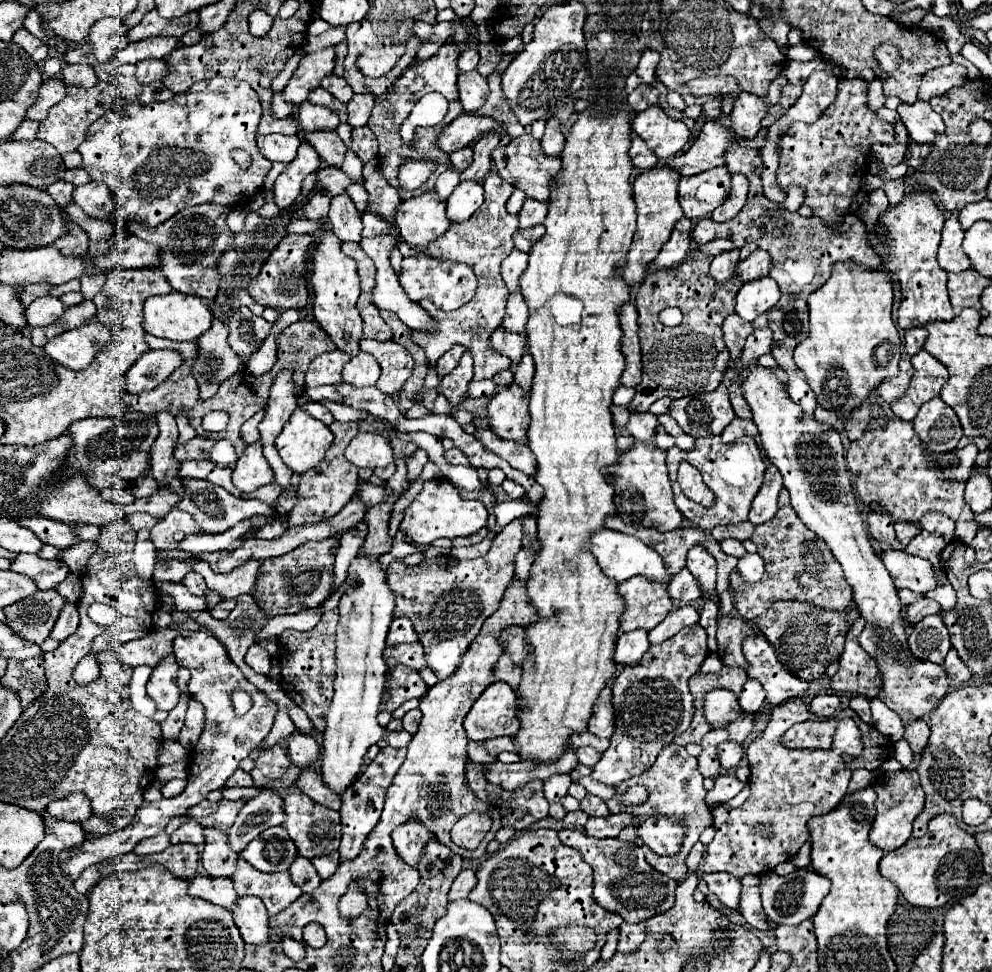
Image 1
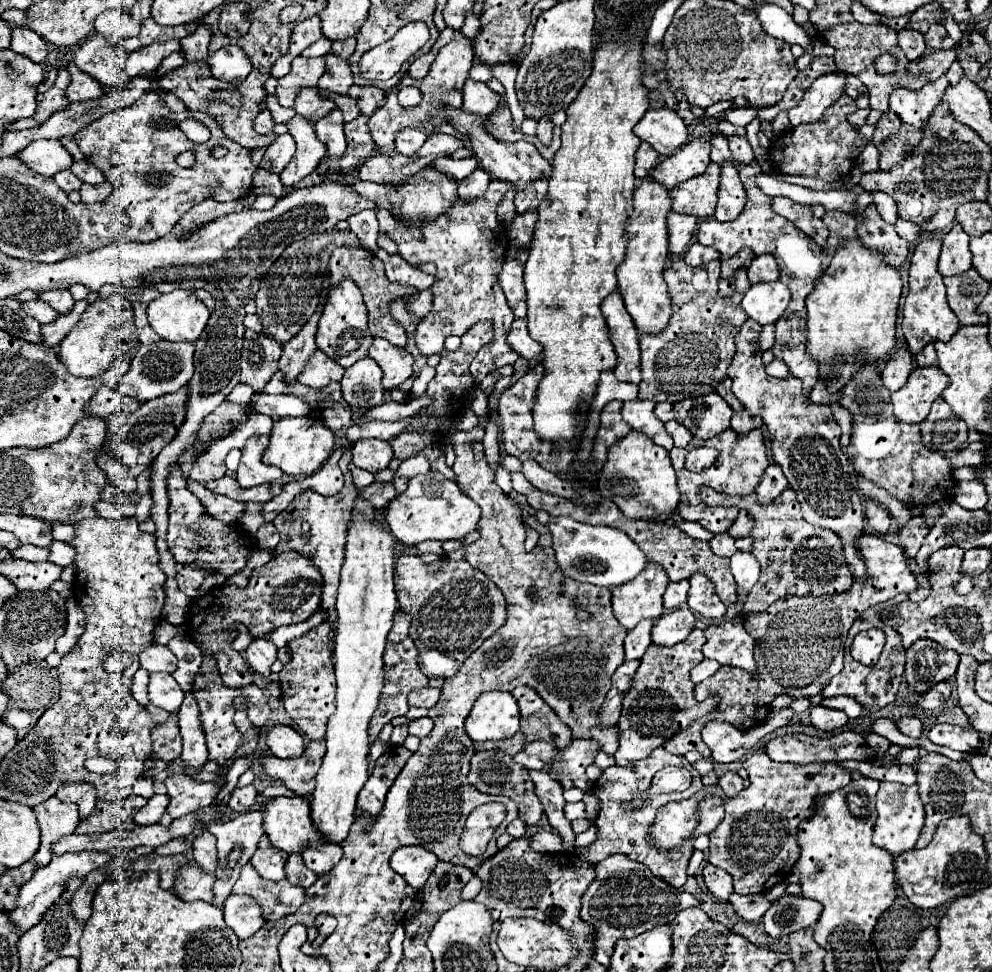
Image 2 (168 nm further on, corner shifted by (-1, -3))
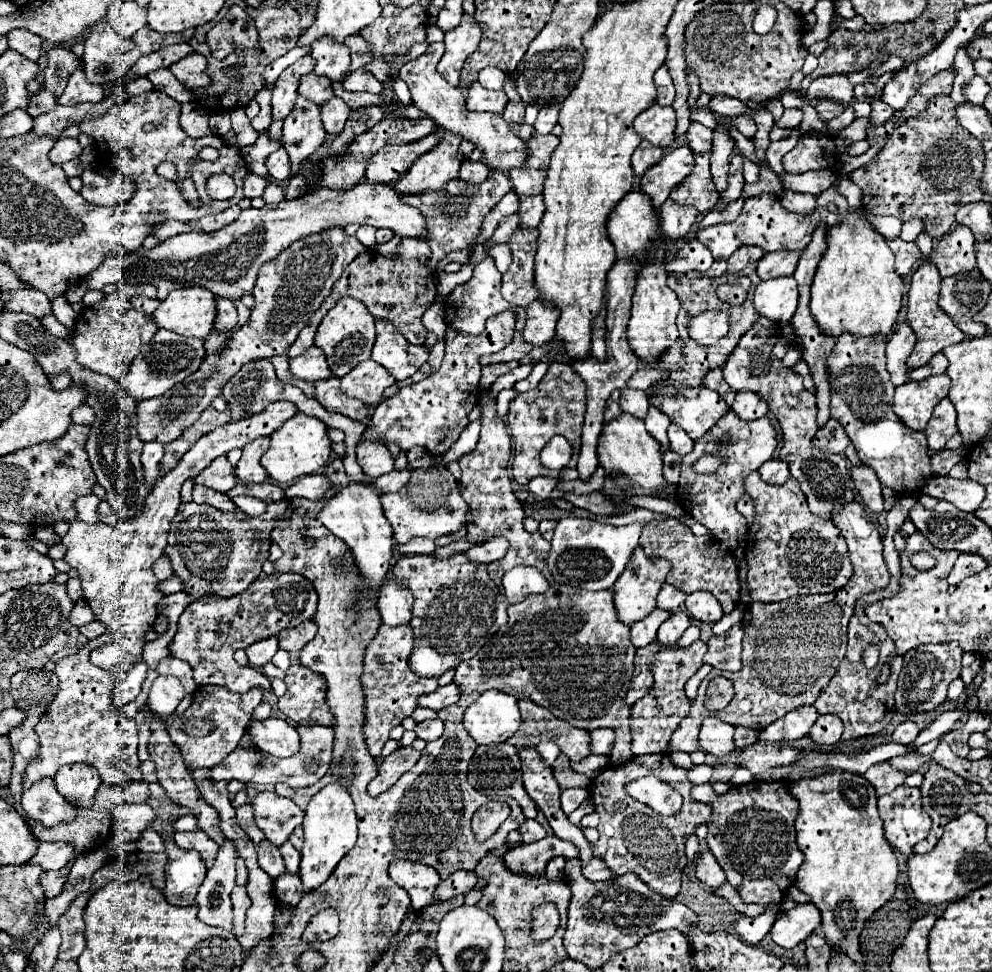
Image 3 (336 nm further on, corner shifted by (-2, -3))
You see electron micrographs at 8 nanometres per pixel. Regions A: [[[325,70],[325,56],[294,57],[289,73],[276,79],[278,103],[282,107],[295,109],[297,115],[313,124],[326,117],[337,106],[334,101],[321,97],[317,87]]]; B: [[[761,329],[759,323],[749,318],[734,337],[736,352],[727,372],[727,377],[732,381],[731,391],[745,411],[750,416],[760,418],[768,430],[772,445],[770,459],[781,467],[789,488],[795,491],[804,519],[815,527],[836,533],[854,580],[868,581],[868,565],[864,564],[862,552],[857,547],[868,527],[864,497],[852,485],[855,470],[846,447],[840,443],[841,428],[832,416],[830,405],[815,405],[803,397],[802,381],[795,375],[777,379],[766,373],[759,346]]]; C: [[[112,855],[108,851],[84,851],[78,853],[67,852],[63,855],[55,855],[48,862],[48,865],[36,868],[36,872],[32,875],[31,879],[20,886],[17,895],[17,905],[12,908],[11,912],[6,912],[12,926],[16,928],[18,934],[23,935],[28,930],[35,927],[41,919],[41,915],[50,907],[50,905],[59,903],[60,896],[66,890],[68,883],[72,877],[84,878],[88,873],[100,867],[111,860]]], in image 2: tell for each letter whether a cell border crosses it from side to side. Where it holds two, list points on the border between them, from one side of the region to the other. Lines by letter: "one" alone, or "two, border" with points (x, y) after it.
A: two, border (316, 87), (303, 88), (295, 96), (293, 107)
B: one
C: one

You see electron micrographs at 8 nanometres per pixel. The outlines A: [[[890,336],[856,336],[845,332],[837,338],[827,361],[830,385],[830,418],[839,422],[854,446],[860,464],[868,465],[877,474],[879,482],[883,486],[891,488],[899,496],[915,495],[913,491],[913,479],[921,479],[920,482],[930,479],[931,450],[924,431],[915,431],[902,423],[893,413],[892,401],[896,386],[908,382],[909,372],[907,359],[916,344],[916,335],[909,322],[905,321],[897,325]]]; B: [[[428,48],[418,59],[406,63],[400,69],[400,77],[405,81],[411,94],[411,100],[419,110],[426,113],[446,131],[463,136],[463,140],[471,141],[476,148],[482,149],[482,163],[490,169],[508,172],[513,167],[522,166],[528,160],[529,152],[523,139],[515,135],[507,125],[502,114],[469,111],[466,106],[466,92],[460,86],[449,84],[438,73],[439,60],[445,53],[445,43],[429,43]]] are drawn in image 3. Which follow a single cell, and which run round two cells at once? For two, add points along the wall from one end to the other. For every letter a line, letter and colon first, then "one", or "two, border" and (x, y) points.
A: two, border (888, 336), (885, 345), (885, 367), (889, 379), (896, 385)
B: one

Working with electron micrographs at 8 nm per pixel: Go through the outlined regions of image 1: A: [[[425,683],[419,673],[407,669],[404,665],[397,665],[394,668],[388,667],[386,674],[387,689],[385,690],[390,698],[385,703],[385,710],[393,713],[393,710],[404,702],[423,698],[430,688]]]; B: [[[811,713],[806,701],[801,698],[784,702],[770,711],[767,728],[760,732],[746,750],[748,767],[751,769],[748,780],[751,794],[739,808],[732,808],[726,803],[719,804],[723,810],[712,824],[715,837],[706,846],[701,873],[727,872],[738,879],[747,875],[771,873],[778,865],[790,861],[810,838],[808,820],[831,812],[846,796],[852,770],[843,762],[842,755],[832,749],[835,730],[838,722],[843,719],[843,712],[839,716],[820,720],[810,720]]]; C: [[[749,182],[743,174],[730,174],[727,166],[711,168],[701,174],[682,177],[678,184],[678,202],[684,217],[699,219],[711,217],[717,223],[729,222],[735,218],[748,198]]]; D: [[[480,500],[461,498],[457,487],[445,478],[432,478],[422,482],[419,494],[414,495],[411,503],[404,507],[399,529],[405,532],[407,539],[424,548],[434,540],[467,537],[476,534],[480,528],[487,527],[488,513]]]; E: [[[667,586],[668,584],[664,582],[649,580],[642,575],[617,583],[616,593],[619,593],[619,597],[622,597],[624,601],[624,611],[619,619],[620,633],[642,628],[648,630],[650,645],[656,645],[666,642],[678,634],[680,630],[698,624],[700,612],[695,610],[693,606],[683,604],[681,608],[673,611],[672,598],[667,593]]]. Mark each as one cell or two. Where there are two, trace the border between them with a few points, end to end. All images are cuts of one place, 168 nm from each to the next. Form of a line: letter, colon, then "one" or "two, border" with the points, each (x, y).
A: one
B: two, border (809, 720), (805, 719), (791, 725), (779, 738), (779, 742), (788, 748), (831, 749)
C: two, border (731, 174), (728, 194), (710, 216)
D: one
E: two, border (672, 611), (660, 622), (648, 631)

